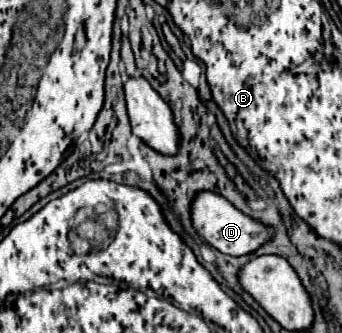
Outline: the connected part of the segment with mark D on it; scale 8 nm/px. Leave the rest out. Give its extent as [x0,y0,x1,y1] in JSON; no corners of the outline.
[192,193,274,257]

